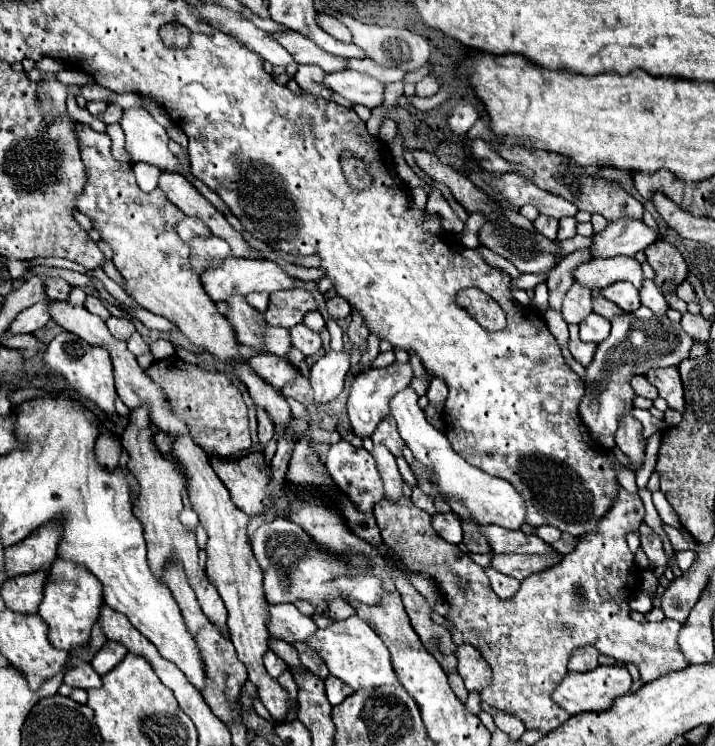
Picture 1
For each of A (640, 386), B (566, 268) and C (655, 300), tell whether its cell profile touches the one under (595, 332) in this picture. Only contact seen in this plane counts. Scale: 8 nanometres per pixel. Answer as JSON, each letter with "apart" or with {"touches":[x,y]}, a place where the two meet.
{"A":"apart","B":"apart","C":"apart"}

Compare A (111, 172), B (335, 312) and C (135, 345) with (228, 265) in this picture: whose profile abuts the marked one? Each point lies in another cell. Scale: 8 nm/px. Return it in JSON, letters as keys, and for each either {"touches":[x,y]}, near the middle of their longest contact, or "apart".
{"A":{"touches":[205,290]},"B":"apart","C":"apart"}

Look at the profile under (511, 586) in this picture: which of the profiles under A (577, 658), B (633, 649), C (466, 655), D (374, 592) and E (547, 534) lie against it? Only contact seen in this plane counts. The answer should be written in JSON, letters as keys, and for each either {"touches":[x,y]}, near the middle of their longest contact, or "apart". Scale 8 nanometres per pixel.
{"A":"apart","B":{"touches":[495,592]},"C":"apart","D":"apart","E":"apart"}

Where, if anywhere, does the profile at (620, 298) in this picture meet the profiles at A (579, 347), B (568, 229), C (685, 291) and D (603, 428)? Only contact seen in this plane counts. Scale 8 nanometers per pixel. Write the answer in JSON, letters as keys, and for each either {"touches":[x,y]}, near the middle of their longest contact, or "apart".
{"A":"apart","B":"apart","C":"apart","D":{"touches":[633,310]}}

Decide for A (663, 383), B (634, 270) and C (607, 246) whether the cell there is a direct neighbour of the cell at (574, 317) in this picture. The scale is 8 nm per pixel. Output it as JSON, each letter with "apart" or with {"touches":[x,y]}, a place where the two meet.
{"A":"apart","B":{"touches":[583,287]},"C":"apart"}

